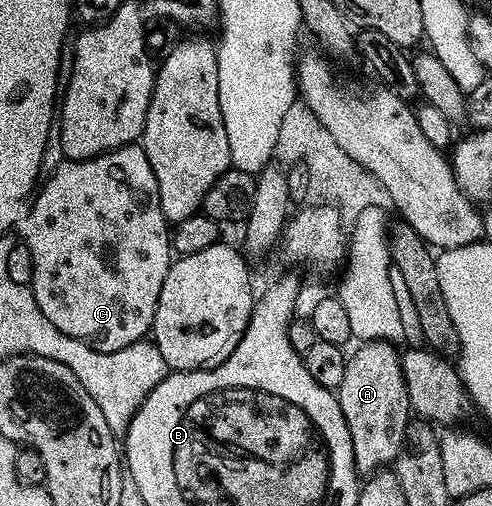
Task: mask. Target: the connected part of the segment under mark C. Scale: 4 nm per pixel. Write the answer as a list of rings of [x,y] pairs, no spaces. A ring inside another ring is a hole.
[[[132,143],[121,149],[112,149],[110,153],[101,153],[98,157],[90,157],[88,161],[63,159],[60,162],[60,165],[52,171],[51,178],[47,182],[44,180],[38,186],[37,192],[30,202],[31,210],[29,210],[29,205],[21,221],[21,226],[23,225],[22,240],[29,247],[33,259],[33,279],[29,288],[37,299],[37,307],[41,307],[45,319],[49,319],[49,323],[53,323],[53,327],[57,327],[57,331],[61,331],[73,339],[79,339],[86,345],[93,346],[97,351],[112,353],[118,349],[129,347],[134,341],[144,340],[151,333],[151,324],[155,322],[155,312],[157,311],[157,299],[161,295],[161,283],[165,283],[165,275],[173,260],[172,234],[169,232],[169,223],[161,211],[157,179],[149,167],[149,159],[145,155],[142,144]]]

